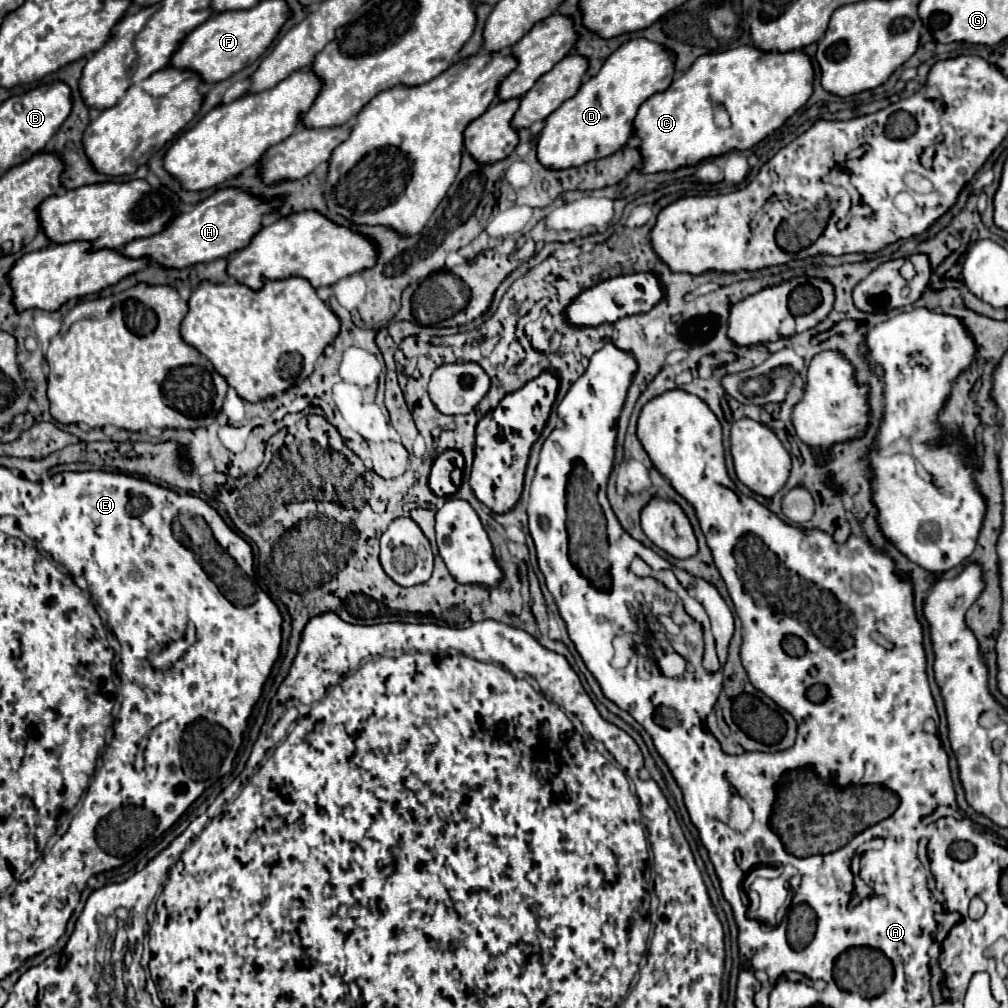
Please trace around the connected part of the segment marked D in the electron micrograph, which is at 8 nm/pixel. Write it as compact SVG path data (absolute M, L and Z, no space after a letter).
M644 39L624 43L604 61L598 75L582 83L574 97L546 117L536 145L538 161L546 169L570 169L616 153L632 137L632 121L638 107L654 93L666 91L672 75L672 57L660 45Z

